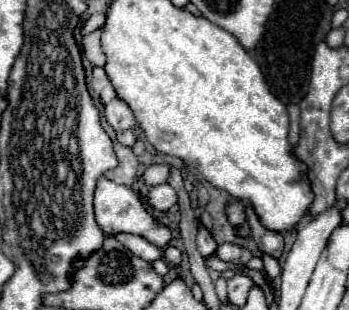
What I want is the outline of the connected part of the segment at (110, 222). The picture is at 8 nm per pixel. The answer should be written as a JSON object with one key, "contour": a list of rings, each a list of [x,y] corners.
{"contour":[[[100,178],[98,186],[96,186],[96,194],[94,194],[94,212],[96,212],[96,222],[100,224],[100,228],[104,230],[106,236],[116,236],[120,232],[126,234],[136,234],[142,236],[144,240],[148,240],[150,244],[154,244],[156,248],[168,246],[172,240],[172,232],[168,226],[164,226],[160,220],[156,220],[144,206],[142,198],[138,192],[134,192],[128,186],[120,186],[108,178]]]}

